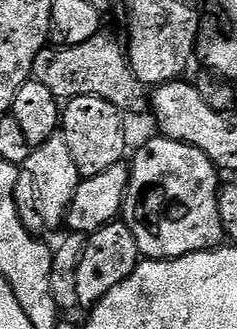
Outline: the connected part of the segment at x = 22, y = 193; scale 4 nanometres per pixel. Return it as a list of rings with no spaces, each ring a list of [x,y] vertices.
[[[56,133],[46,140],[46,144],[35,147],[32,155],[18,167],[20,175],[16,185],[16,207],[20,213],[20,219],[25,228],[37,236],[48,236],[51,230],[56,230],[59,226],[63,227],[66,222],[66,215],[74,200],[74,192],[80,186],[82,181],[77,166],[74,165],[74,159],[70,157],[70,148],[66,148],[66,140],[63,133]]]

